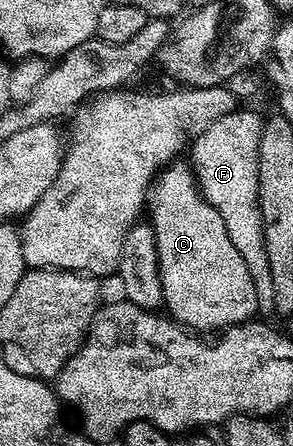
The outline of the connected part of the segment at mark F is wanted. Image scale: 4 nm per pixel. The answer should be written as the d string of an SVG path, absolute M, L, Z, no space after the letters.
M244 109L219 117L219 121L207 125L207 129L203 129L203 133L199 133L199 137L193 140L191 166L202 197L213 206L215 213L219 213L219 217L223 217L223 225L227 225L227 237L231 237L235 249L239 249L239 257L243 257L247 265L247 273L251 273L258 304L269 309L273 306L274 290L264 247L264 225L261 223L259 205L259 143L262 124L262 116Z

